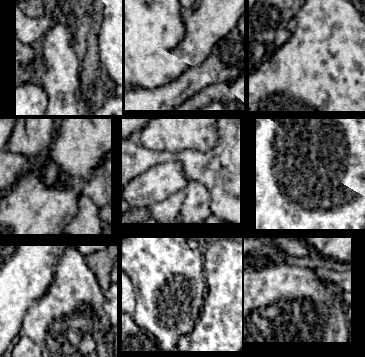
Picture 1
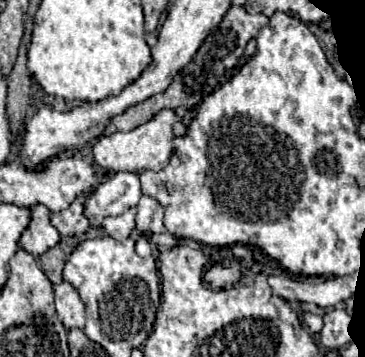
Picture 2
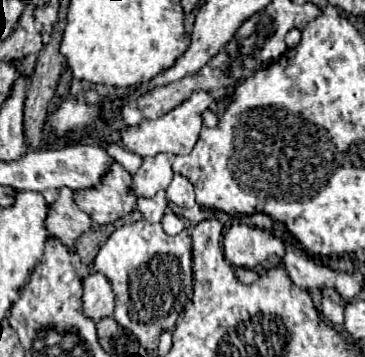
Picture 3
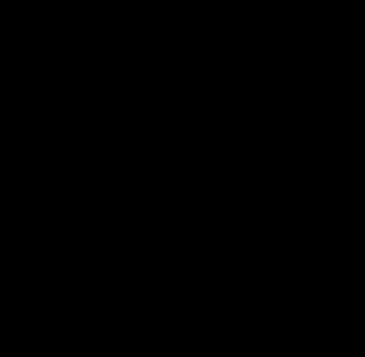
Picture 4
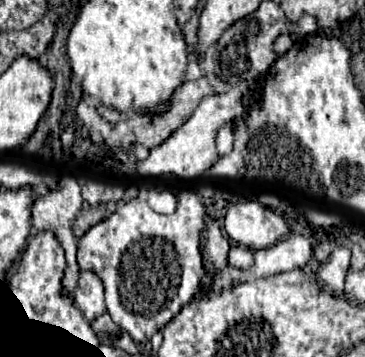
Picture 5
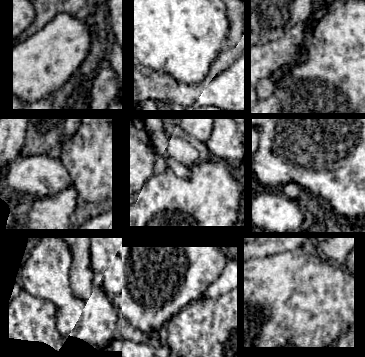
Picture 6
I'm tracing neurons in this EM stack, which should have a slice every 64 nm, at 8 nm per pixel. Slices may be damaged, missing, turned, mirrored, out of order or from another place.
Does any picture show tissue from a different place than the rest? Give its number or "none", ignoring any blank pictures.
none

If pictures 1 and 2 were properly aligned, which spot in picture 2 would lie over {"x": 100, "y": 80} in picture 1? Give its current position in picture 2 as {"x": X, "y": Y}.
{"x": 29, "y": 88}

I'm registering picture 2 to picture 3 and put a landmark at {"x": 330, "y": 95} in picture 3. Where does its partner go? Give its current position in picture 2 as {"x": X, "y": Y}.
{"x": 288, "y": 100}

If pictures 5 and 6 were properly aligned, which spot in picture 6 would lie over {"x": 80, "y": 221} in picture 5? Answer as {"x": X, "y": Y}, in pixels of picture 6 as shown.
{"x": 78, "y": 214}

